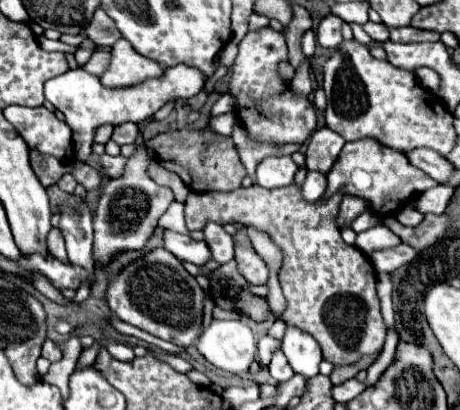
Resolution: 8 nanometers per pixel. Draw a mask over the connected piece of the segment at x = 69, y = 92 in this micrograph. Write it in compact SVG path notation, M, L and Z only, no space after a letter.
M185 64L165 68L161 78L151 78L141 84L129 88L105 88L95 74L89 74L83 68L67 70L45 82L45 98L65 116L65 122L73 130L73 150L77 160L87 160L91 154L91 144L95 130L103 124L121 126L125 122L145 122L153 118L153 114L163 108L167 102L189 100L191 96L203 90L203 74L197 68L189 68Z

